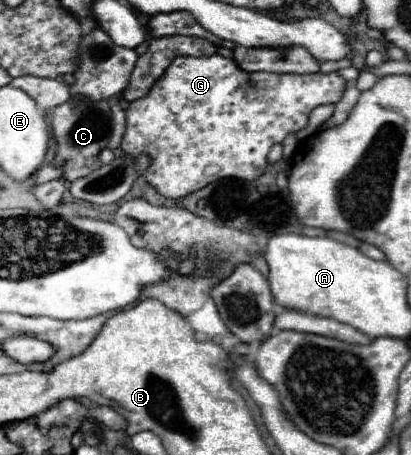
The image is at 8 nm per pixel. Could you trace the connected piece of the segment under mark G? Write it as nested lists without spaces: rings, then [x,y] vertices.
[[[213,54],[213,56],[201,56],[201,58],[193,58],[193,56],[179,56],[171,62],[171,66],[165,70],[163,78],[151,88],[151,92],[145,96],[145,98],[139,98],[139,100],[133,100],[127,108],[127,132],[123,136],[123,142],[121,142],[121,148],[125,154],[141,154],[141,152],[147,152],[153,162],[149,166],[149,170],[143,174],[143,178],[163,196],[171,196],[171,198],[183,198],[215,180],[221,180],[221,178],[239,178],[239,180],[255,180],[259,178],[265,168],[267,168],[267,154],[271,150],[273,144],[277,142],[283,142],[283,138],[289,134],[289,132],[297,132],[301,128],[305,128],[307,124],[307,118],[309,118],[309,112],[315,108],[315,106],[321,106],[321,104],[329,104],[329,102],[339,102],[339,98],[343,96],[343,90],[345,90],[345,80],[337,74],[337,72],[331,72],[331,74],[269,74],[269,72],[245,72],[241,70],[231,58],[223,58],[221,54]]]

